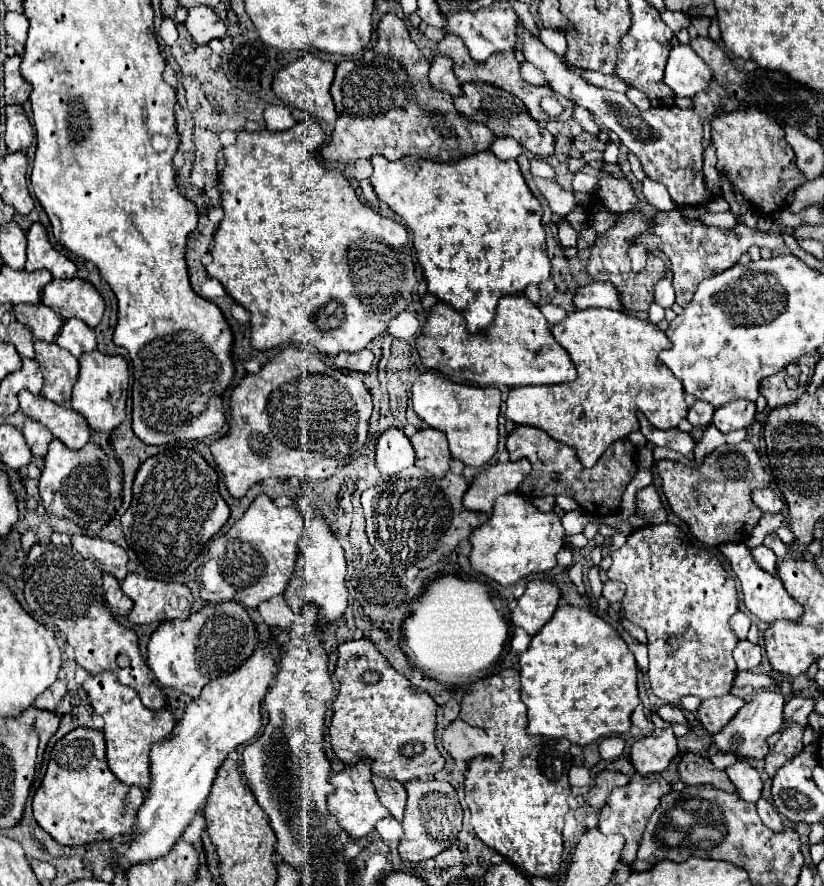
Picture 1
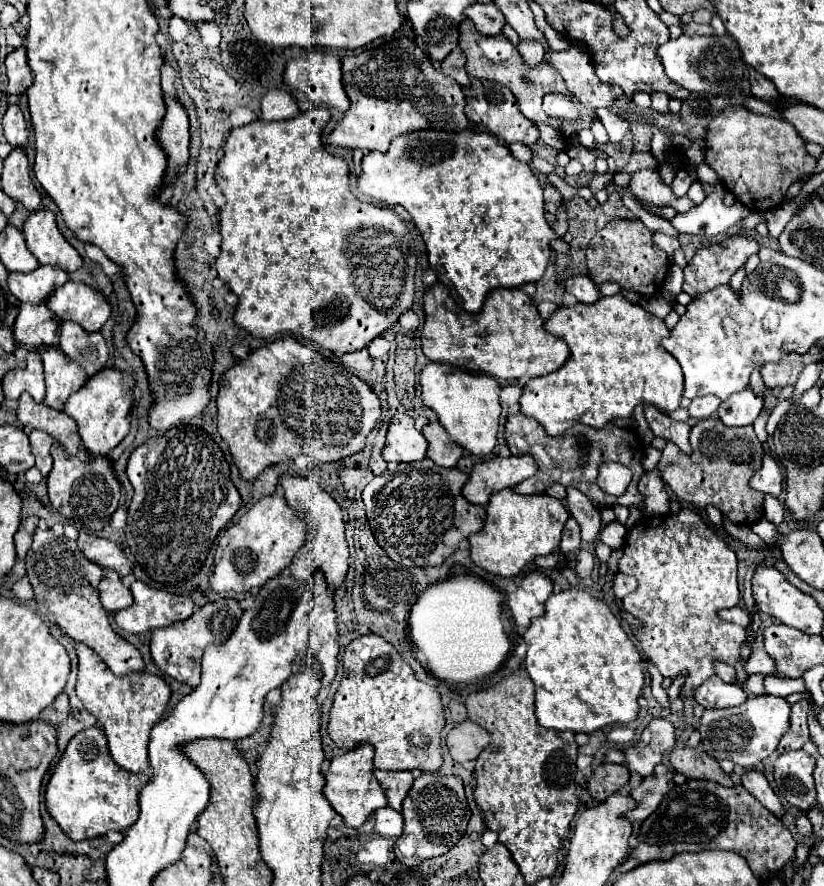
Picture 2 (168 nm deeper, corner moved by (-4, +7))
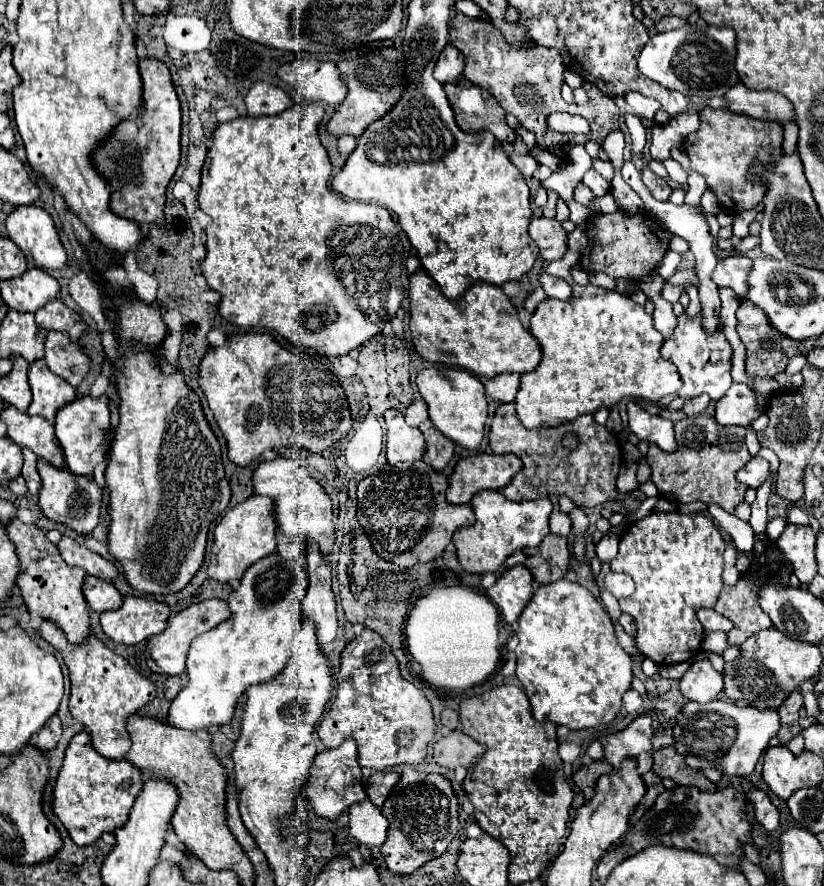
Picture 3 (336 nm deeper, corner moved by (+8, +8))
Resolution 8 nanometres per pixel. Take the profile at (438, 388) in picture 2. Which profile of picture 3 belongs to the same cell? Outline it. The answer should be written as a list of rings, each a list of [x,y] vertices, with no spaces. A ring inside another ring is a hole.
[[[427,367],[417,375],[417,389],[429,407],[429,419],[453,443],[473,451],[483,439],[487,421],[487,401],[483,383],[465,369]]]

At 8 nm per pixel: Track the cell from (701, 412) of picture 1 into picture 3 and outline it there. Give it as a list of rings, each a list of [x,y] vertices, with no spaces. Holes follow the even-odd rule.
[[[699,395],[699,397],[693,397],[693,399],[687,399],[685,405],[683,405],[683,413],[689,415],[689,417],[695,417],[695,415],[699,415],[699,413],[705,411],[707,403],[709,403],[709,397],[705,397],[705,395]]]

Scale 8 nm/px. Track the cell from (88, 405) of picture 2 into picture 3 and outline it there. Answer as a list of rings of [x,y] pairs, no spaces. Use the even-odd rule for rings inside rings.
[[[79,395],[73,403],[67,403],[57,411],[55,435],[63,449],[67,467],[77,475],[91,475],[93,467],[103,459],[109,447],[109,439],[111,439],[109,437],[109,431],[111,431],[109,403],[111,399],[107,395],[101,395],[101,397]]]

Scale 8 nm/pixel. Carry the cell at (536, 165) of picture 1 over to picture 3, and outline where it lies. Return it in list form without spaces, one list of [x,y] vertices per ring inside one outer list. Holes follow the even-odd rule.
[[[513,153],[509,159],[523,173],[523,177],[533,177],[533,173],[539,169],[539,163],[531,155],[517,155],[517,153]]]

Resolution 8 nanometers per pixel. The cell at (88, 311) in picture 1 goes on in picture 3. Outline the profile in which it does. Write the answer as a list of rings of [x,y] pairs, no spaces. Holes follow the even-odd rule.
[[[59,297],[49,301],[49,305],[43,305],[35,313],[35,321],[37,321],[37,325],[41,329],[69,333],[71,341],[77,341],[87,329],[87,325],[81,319],[81,315],[77,315],[73,309],[69,309]]]

